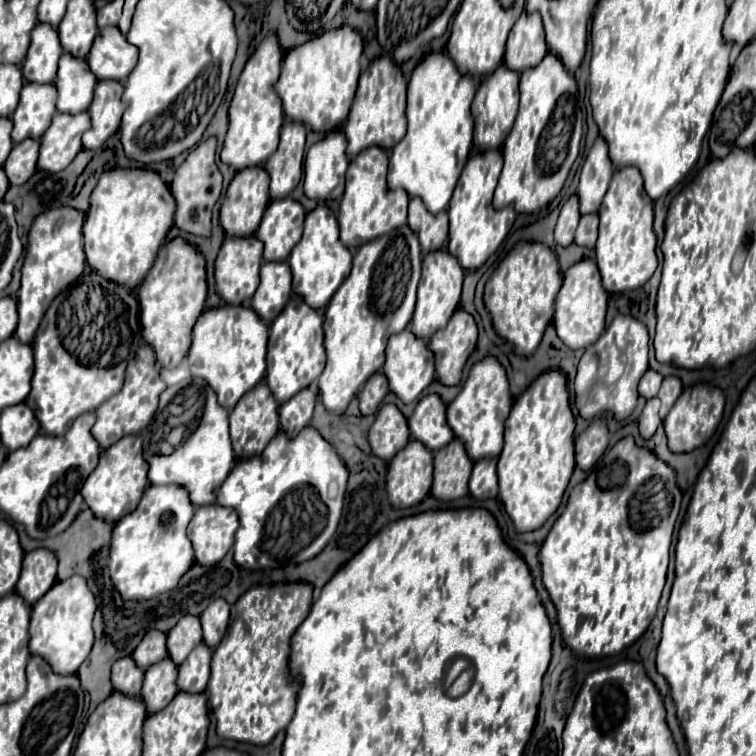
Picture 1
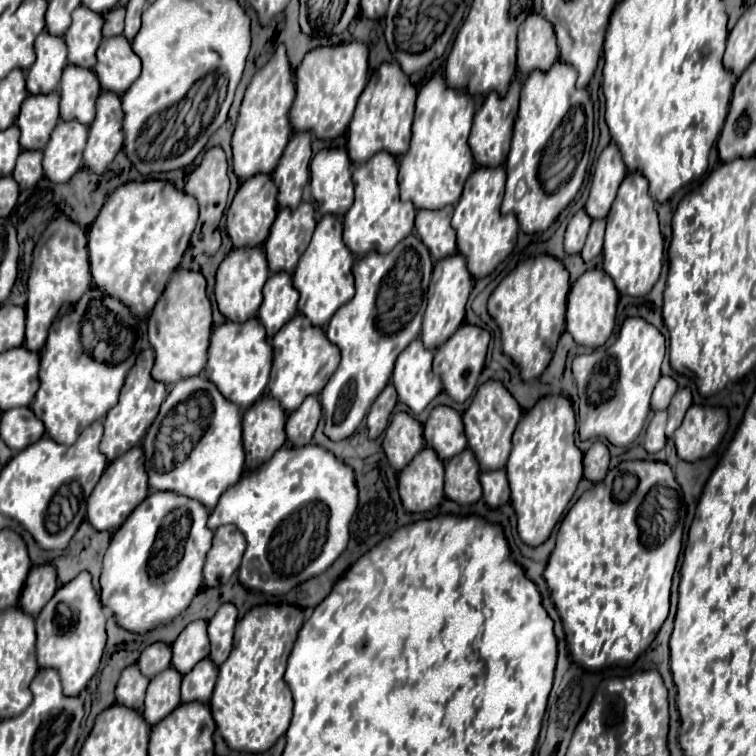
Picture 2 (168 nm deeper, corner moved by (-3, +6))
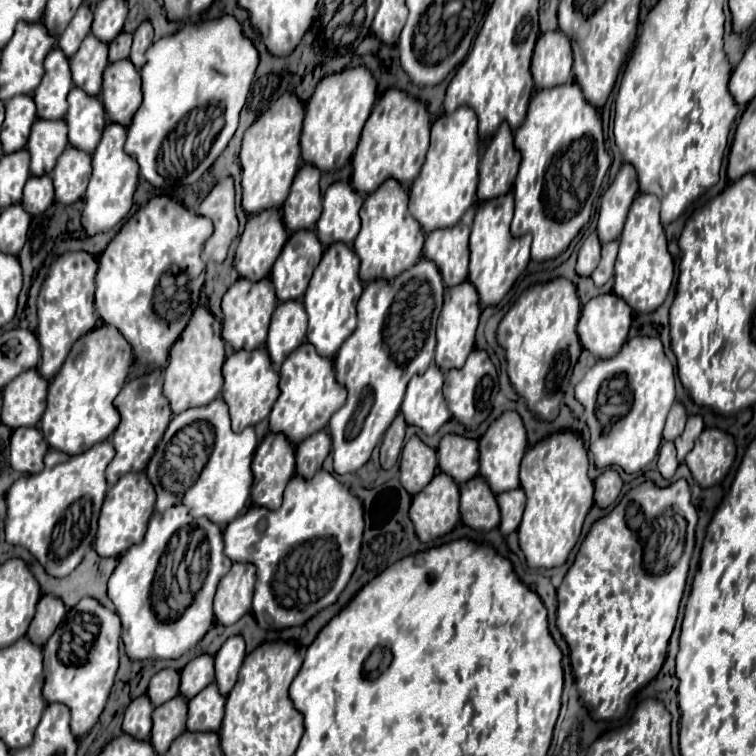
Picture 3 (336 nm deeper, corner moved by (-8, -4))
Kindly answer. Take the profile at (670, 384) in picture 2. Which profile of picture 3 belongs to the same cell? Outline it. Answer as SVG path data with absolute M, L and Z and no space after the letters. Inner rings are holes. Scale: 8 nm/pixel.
M675 402L669 410L669 414L667 414L665 428L663 428L663 438L665 440L675 440L677 434L681 434L681 430L685 428L685 418L687 418L685 406L681 402Z

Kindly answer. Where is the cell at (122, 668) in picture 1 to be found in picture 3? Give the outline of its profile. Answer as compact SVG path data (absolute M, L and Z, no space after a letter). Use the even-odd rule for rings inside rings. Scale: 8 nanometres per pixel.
M145 694L131 700L123 718L123 732L135 736L137 740L149 740L151 714L153 714L153 704Z

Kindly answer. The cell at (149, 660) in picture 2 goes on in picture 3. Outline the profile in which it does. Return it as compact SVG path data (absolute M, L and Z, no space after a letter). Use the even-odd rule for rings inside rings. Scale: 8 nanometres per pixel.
M165 668L159 670L151 682L149 682L149 690L147 696L151 698L153 706L159 706L161 702L167 702L169 698L179 694L179 672L173 668Z

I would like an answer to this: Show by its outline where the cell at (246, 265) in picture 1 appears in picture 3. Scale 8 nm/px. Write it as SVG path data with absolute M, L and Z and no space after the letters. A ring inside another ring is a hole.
M239 278L223 296L223 338L233 346L233 350L255 350L265 344L267 328L271 314L277 306L275 302L275 290L269 282L269 278L263 278L259 282L251 282L247 278Z

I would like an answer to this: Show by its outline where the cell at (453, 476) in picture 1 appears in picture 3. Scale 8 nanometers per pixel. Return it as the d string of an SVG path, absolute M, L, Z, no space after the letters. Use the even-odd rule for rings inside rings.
M481 476L461 486L461 520L475 530L491 530L499 526L497 498Z

